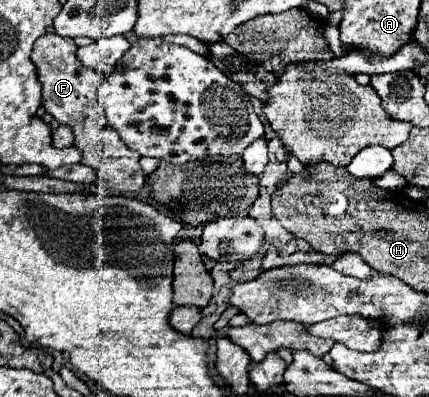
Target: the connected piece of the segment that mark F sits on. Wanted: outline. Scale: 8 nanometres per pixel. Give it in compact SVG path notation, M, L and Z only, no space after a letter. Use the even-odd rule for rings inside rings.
M44 34L34 44L32 62L36 66L38 80L42 84L42 106L48 114L54 116L62 126L70 126L74 132L74 146L82 152L82 164L92 166L98 174L98 186L116 192L136 192L144 186L146 176L138 164L140 154L132 152L116 134L116 130L108 124L104 116L104 108L98 108L100 102L94 98L96 90L102 82L102 76L86 68L76 58L76 44L70 38L62 38L58 34Z

